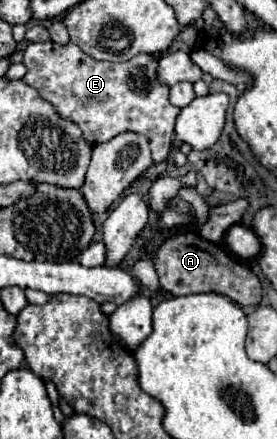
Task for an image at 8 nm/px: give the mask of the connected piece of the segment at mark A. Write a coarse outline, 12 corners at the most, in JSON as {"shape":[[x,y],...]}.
{"shape":[[177,234],[155,252],[173,296],[261,302],[259,278],[221,246]]}

